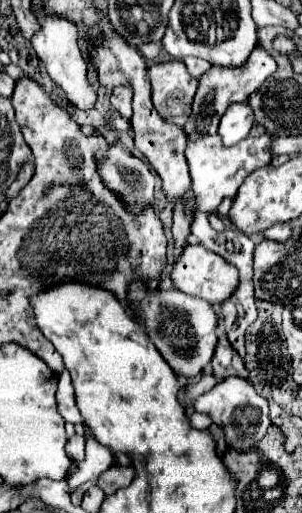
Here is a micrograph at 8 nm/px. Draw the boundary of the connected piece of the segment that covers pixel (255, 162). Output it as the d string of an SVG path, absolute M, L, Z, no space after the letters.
M219 134L215 136L203 136L203 140L189 142L187 150L187 164L191 172L191 188L193 196L197 200L197 210L213 214L217 212L223 198L235 198L237 188L243 184L243 180L259 166L267 166L271 160L271 136L265 134L263 138L245 138L239 144L227 148L221 144Z

